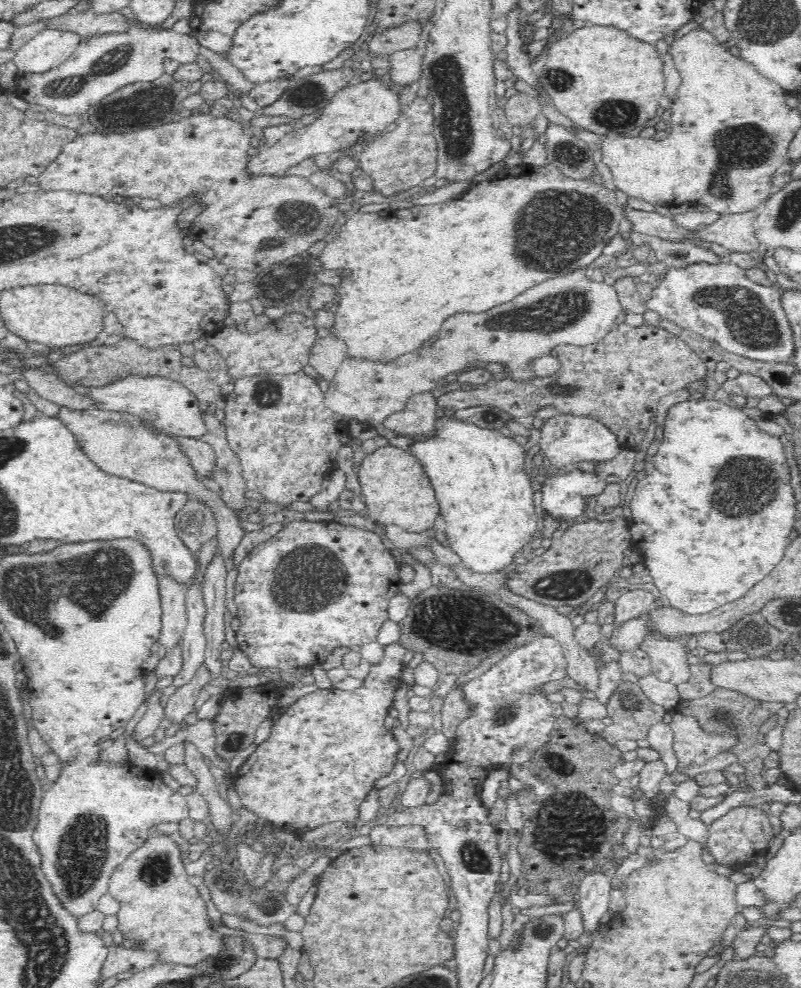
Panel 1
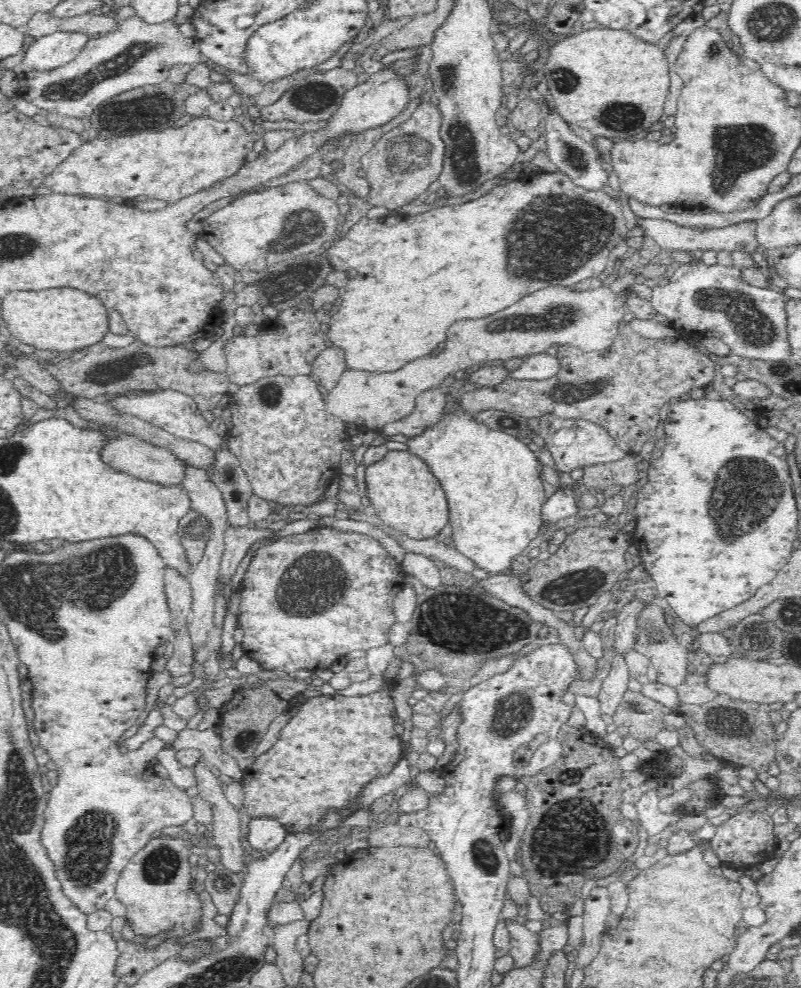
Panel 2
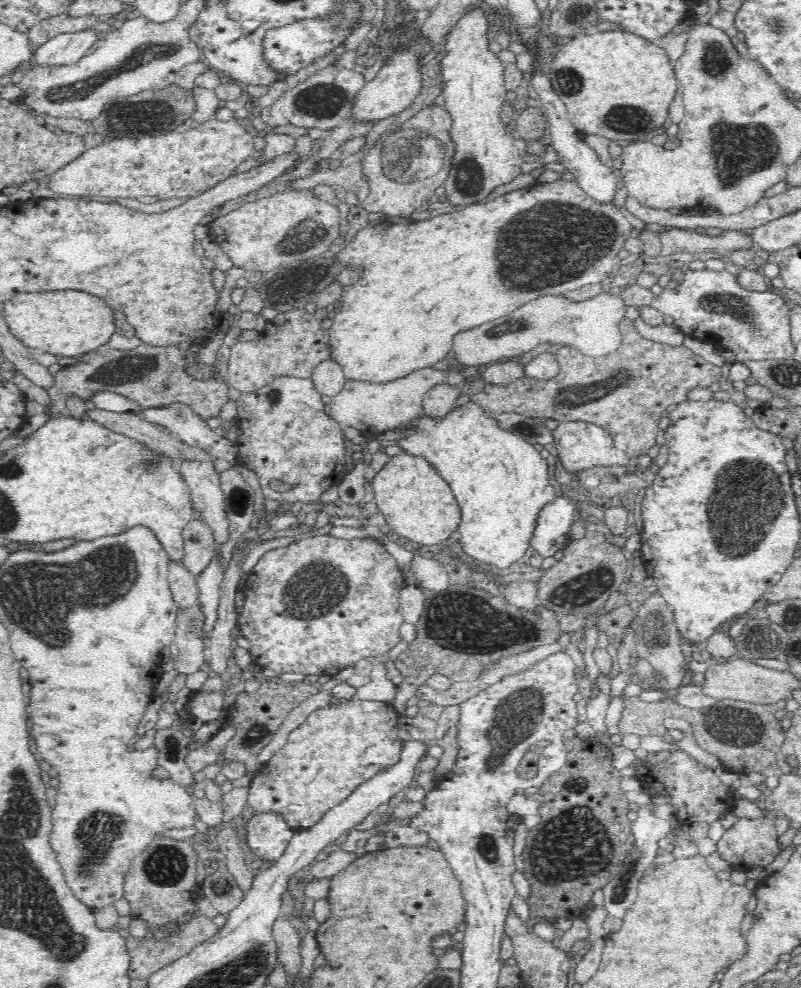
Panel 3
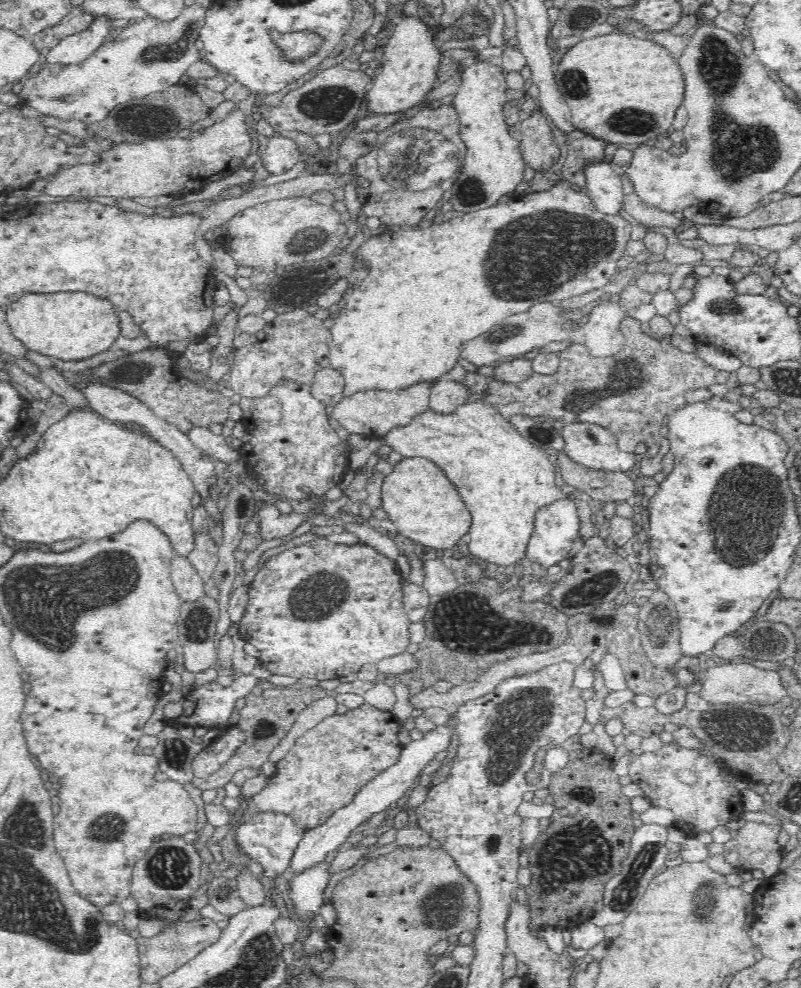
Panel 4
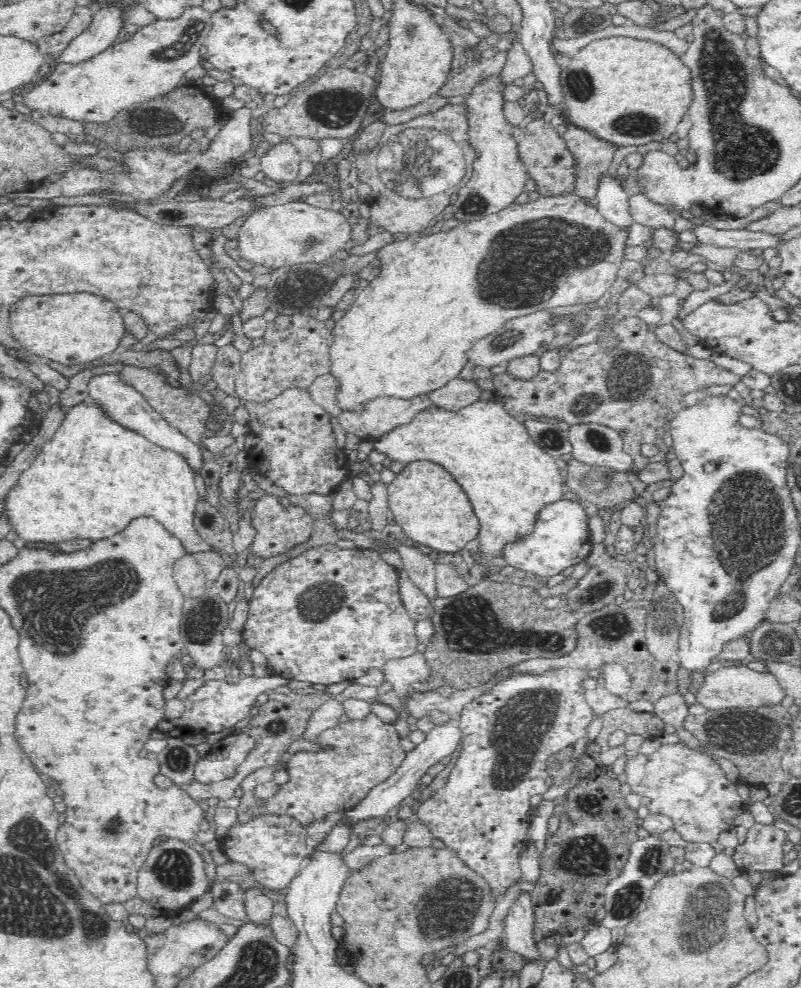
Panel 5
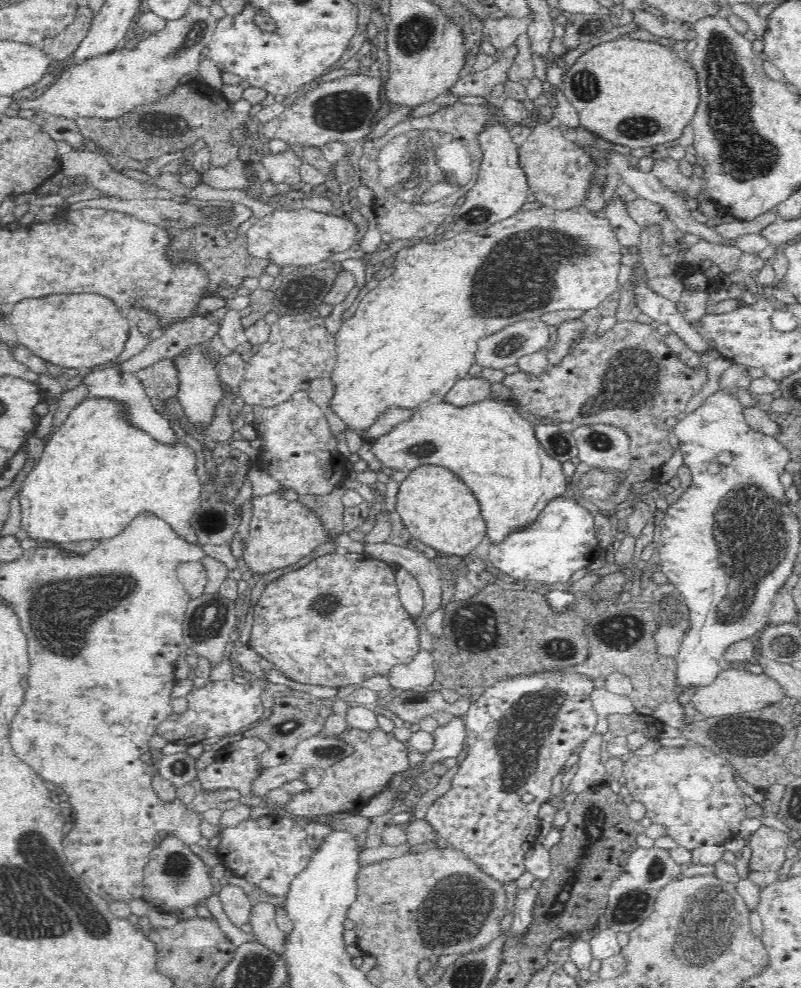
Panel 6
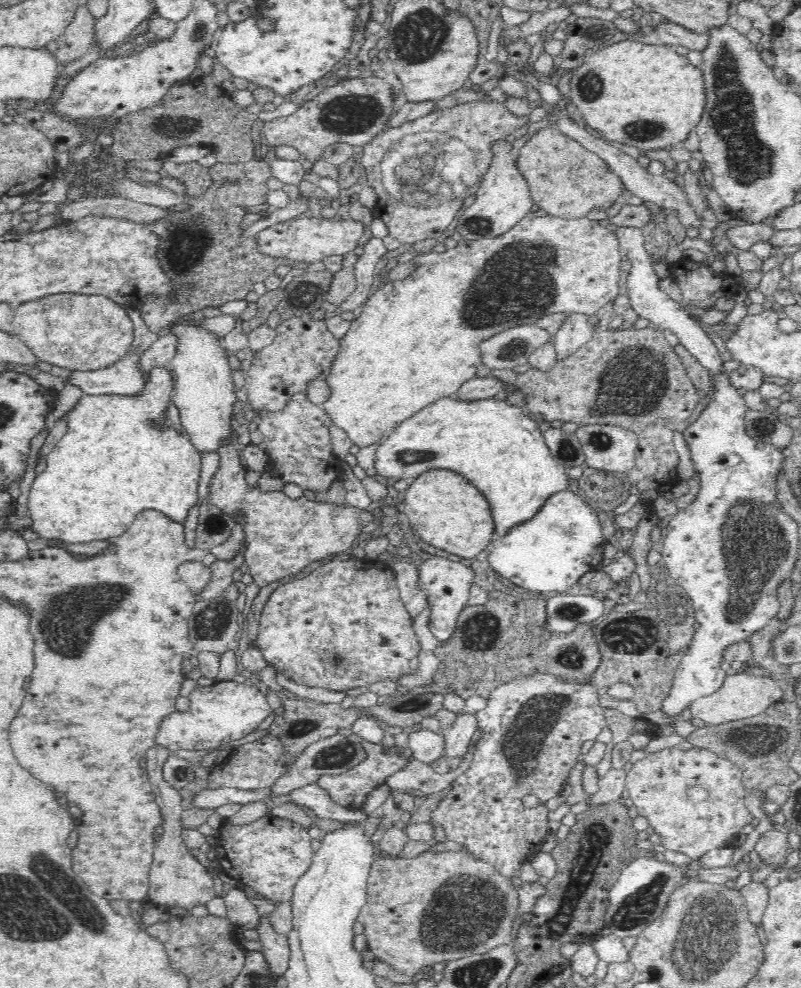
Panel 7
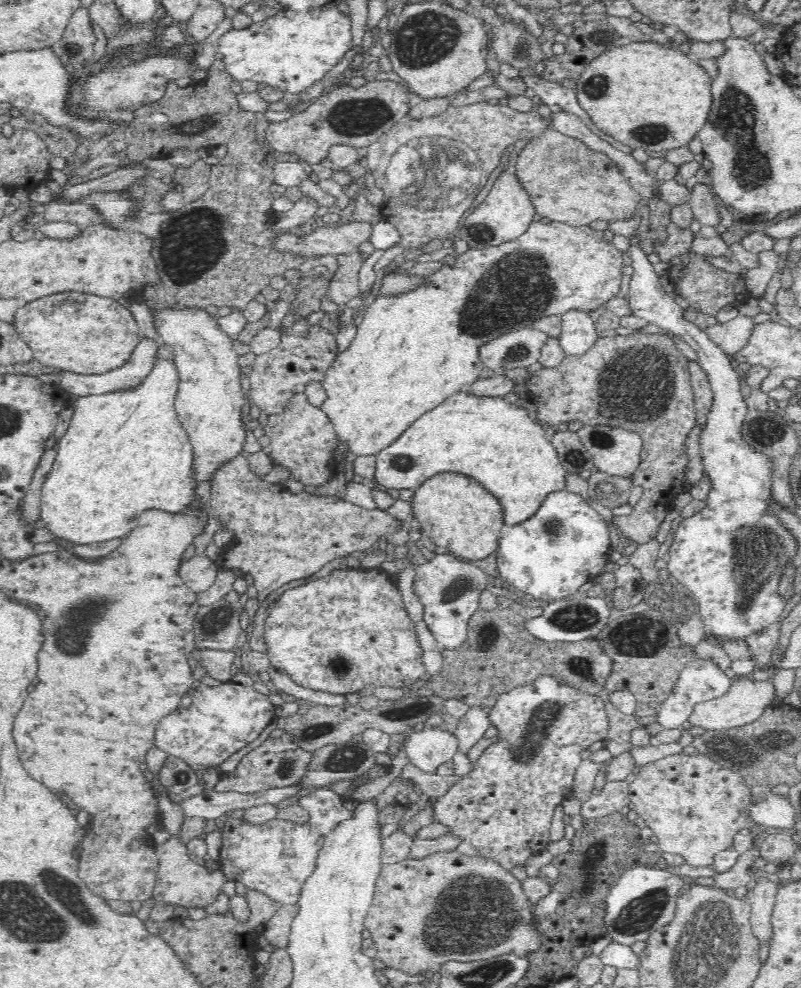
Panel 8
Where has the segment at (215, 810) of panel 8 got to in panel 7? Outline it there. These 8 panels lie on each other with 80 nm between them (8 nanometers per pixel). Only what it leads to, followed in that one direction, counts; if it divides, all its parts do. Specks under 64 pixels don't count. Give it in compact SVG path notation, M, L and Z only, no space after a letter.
M228 787L217 788L214 790L207 788L201 790L194 796L193 807L203 808L204 810L216 810L224 804L251 803L254 801L263 801L270 797L271 794L268 787L250 791Z

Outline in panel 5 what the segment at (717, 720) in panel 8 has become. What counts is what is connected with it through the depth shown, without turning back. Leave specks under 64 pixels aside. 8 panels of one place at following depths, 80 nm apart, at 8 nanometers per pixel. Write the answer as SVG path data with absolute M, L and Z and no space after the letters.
M723 663L722 667L715 668L704 674L704 684L696 693L698 704L707 710L719 711L721 709L749 710L760 706L775 705L785 697L784 690L779 681L768 671L758 672L748 668L744 663Z

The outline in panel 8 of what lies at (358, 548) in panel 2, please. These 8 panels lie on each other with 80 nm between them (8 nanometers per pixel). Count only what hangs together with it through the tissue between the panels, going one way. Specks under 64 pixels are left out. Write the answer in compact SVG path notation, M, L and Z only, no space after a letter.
M334 568L316 580L306 579L296 588L286 588L265 618L266 654L276 670L286 672L296 684L343 696L372 686L402 686L425 676L415 622L409 618L394 577L380 568Z

